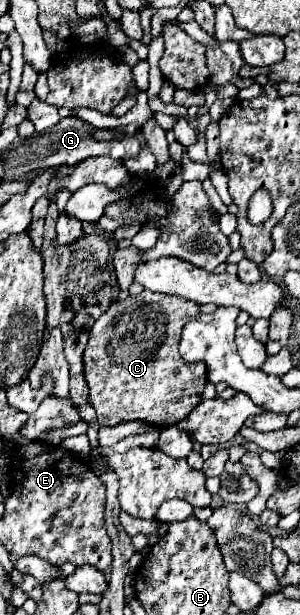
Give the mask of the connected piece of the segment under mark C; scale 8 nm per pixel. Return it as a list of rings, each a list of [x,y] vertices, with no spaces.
[[[149,290],[141,292],[135,298],[127,296],[119,302],[111,302],[109,310],[93,324],[83,356],[85,378],[89,386],[89,402],[97,412],[99,426],[115,426],[117,422],[143,420],[161,428],[187,418],[187,414],[197,406],[197,402],[201,402],[201,394],[207,382],[205,362],[183,362],[177,352],[177,346],[181,338],[181,326],[197,314],[199,306],[195,302]]]

